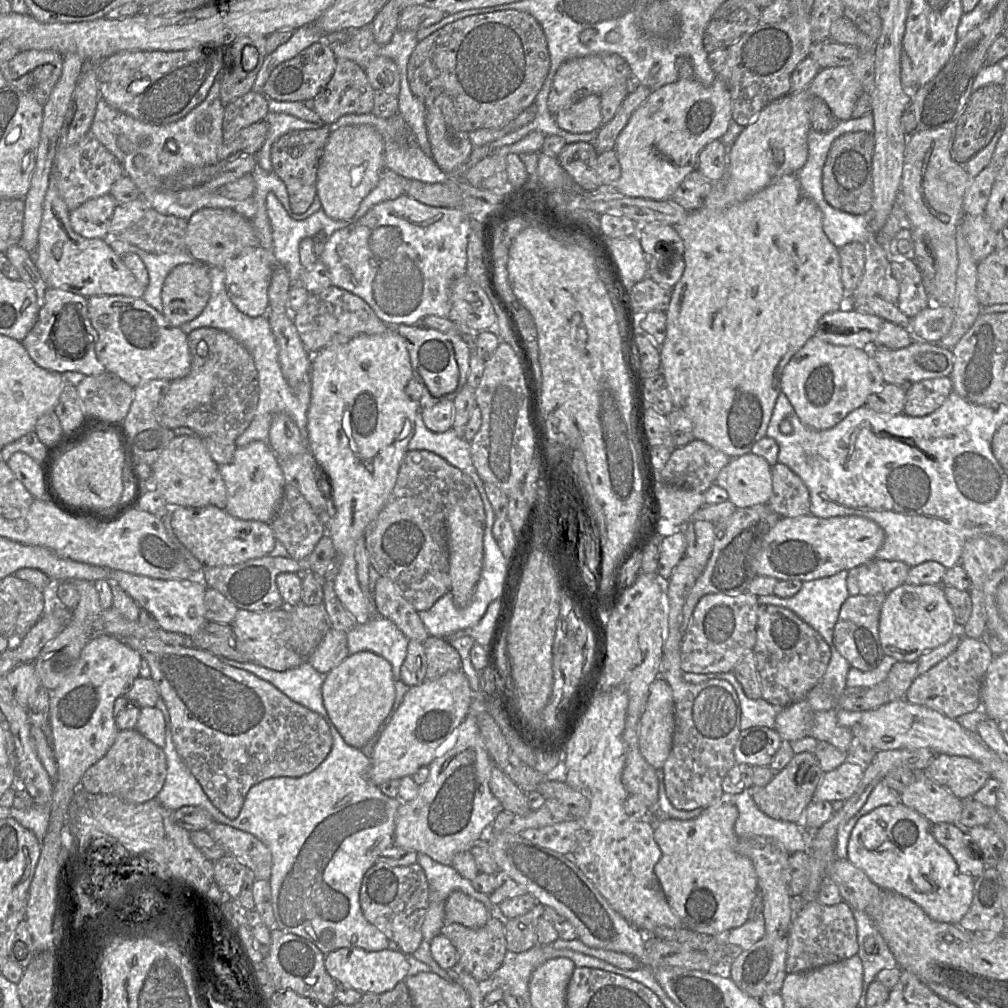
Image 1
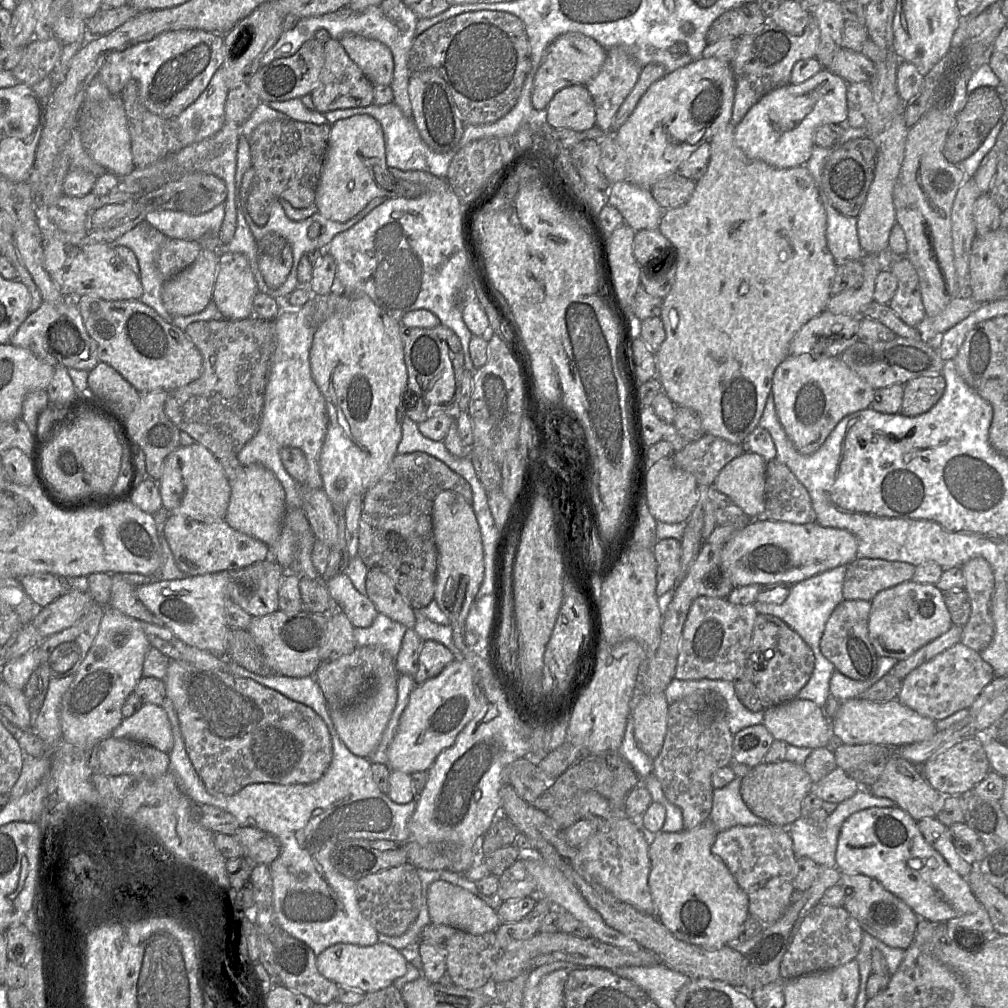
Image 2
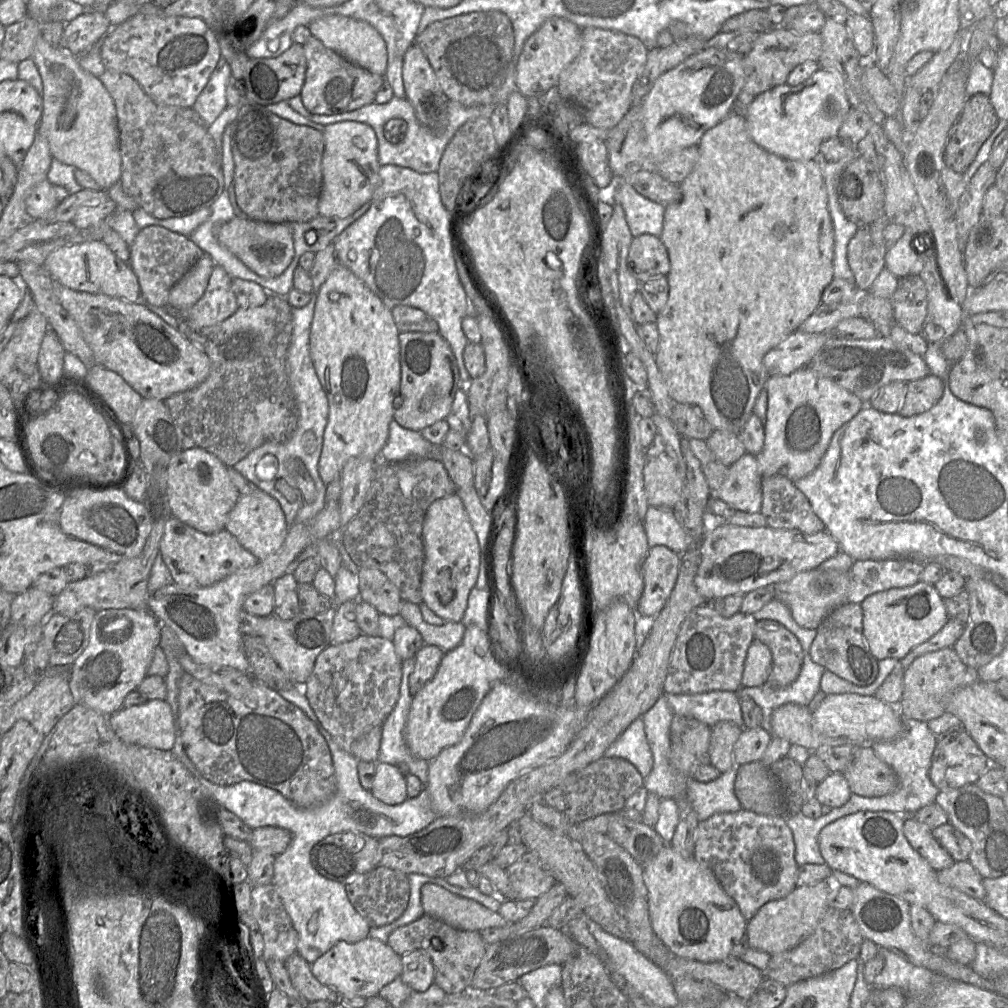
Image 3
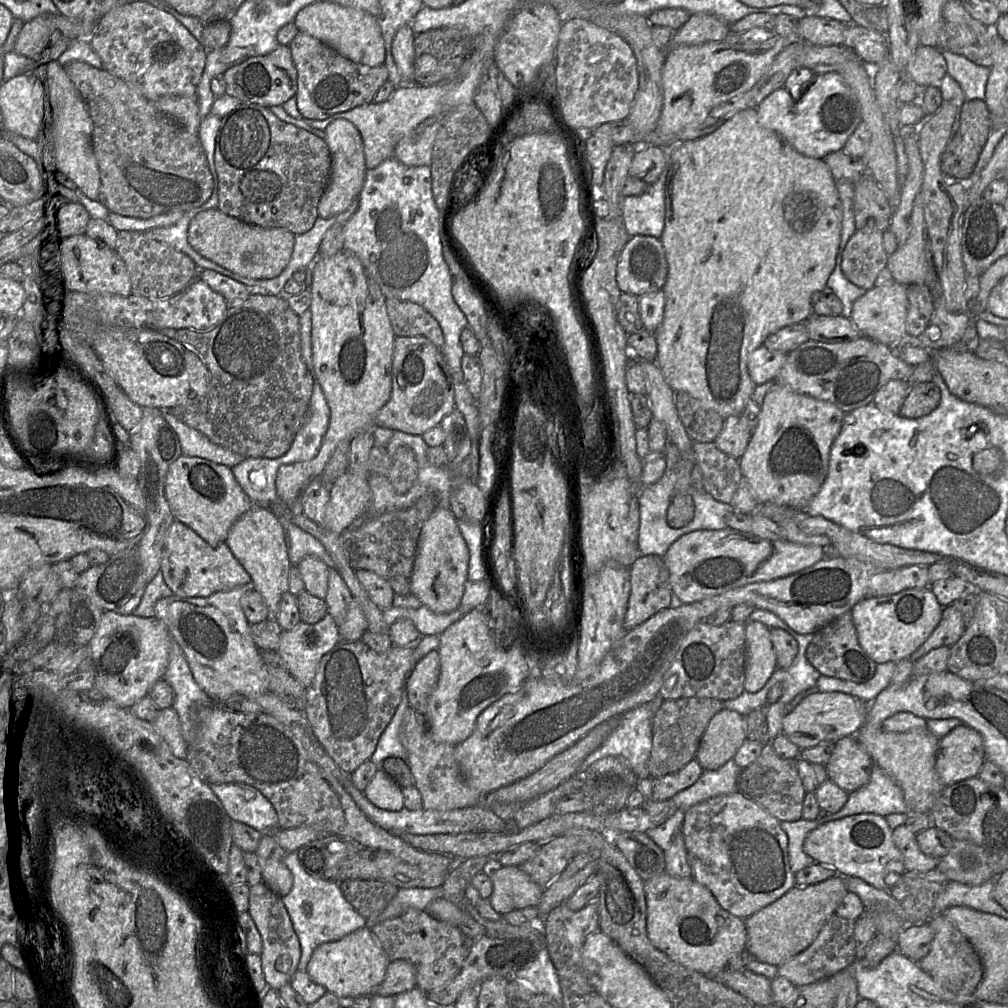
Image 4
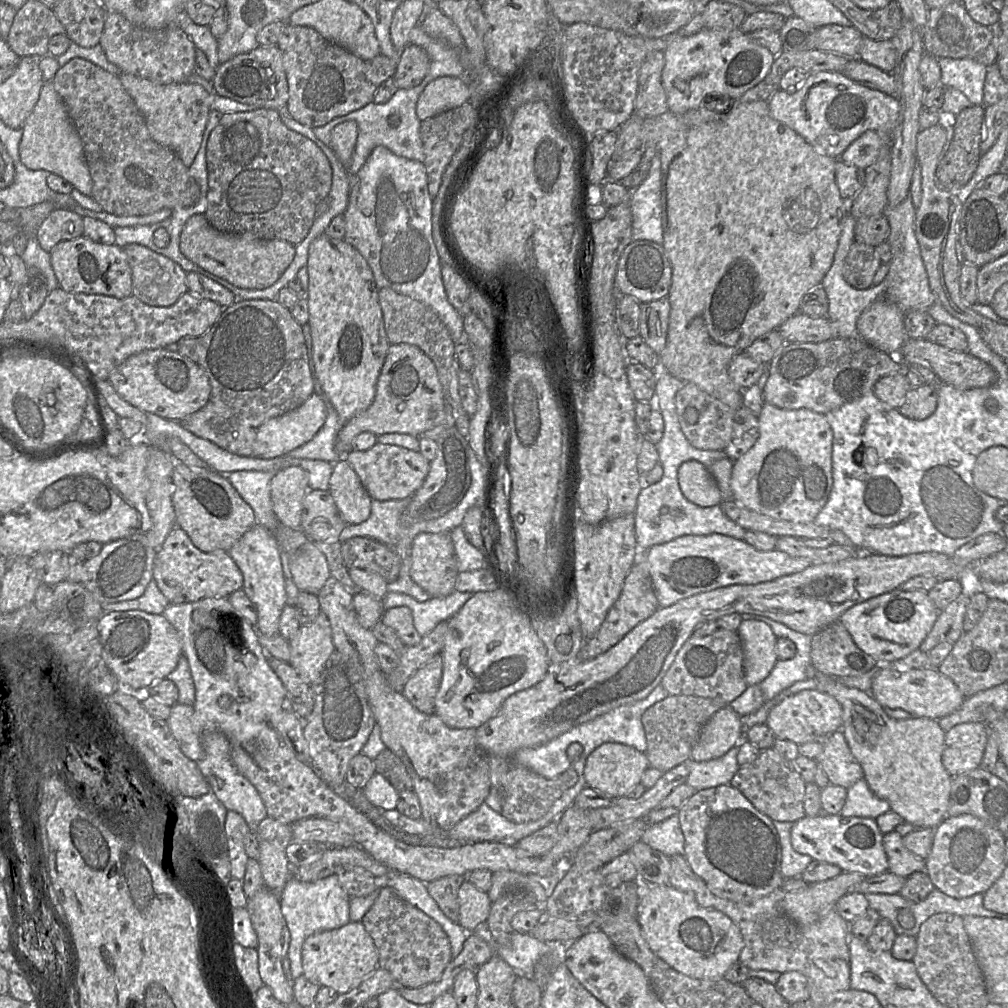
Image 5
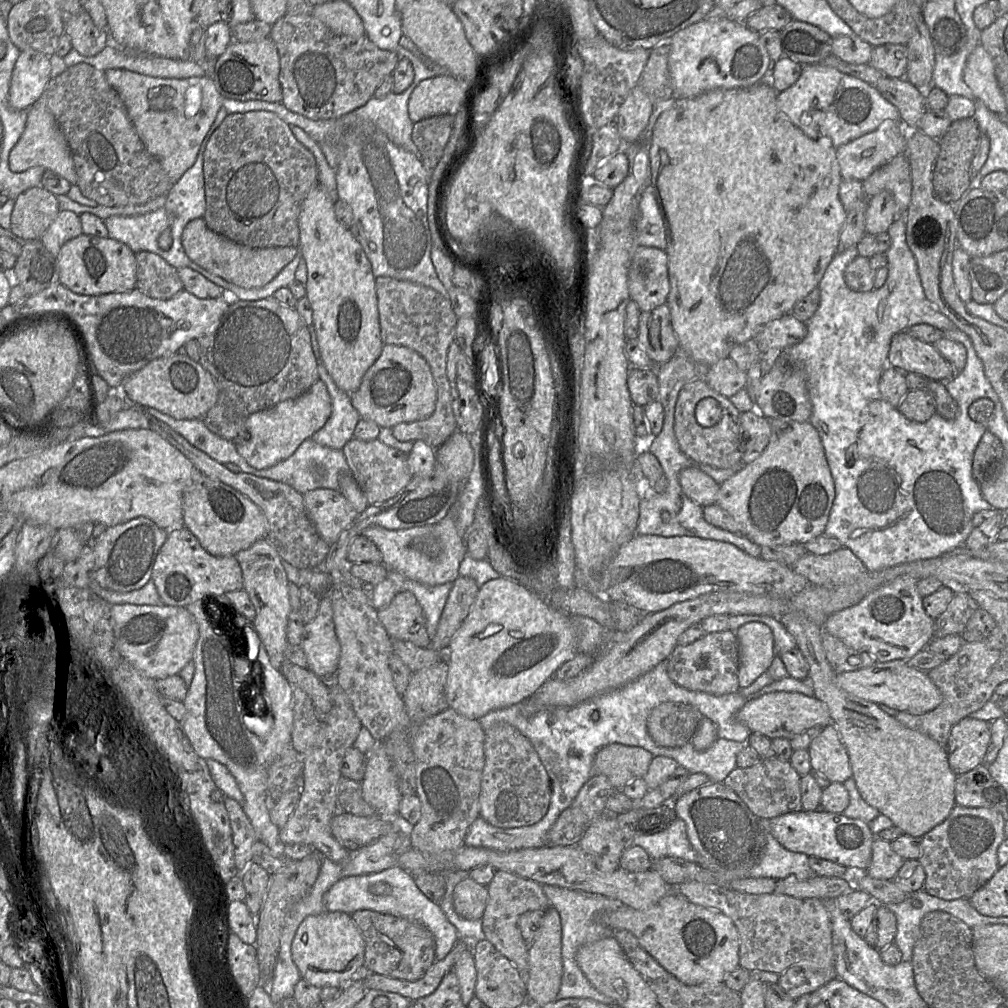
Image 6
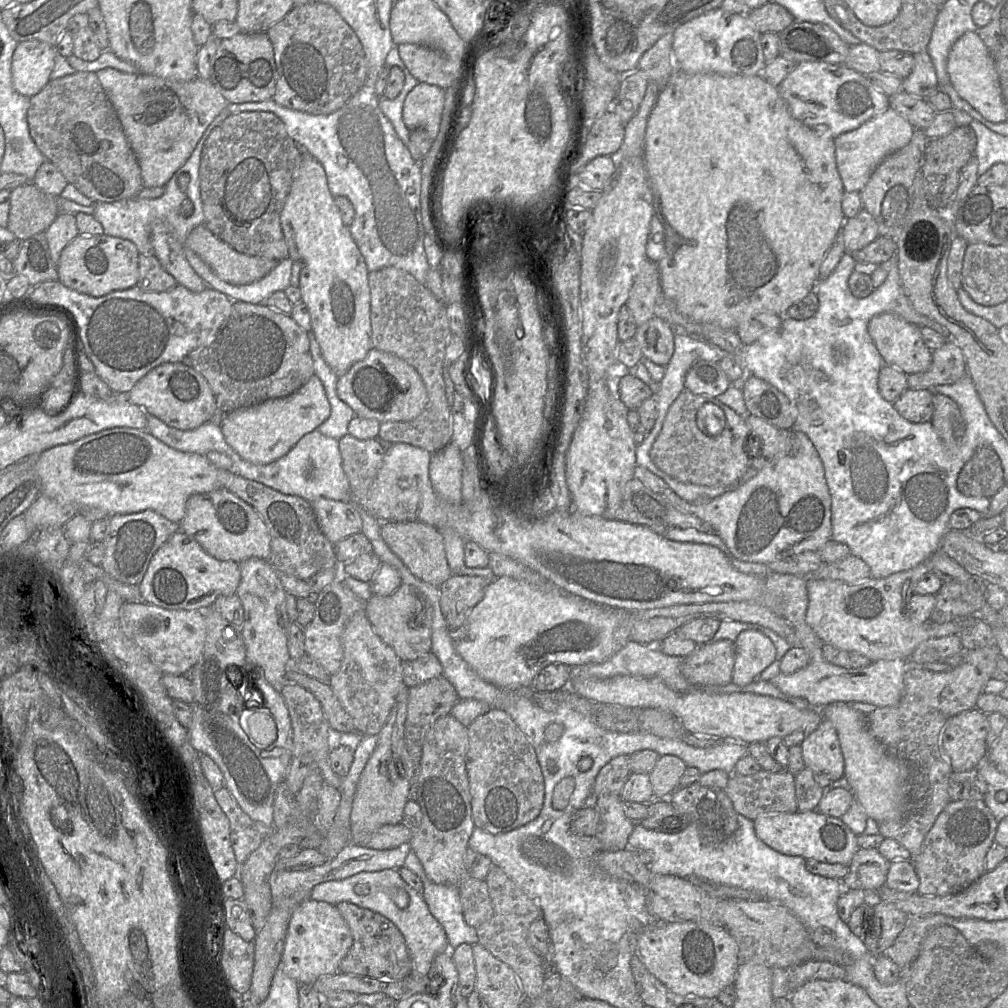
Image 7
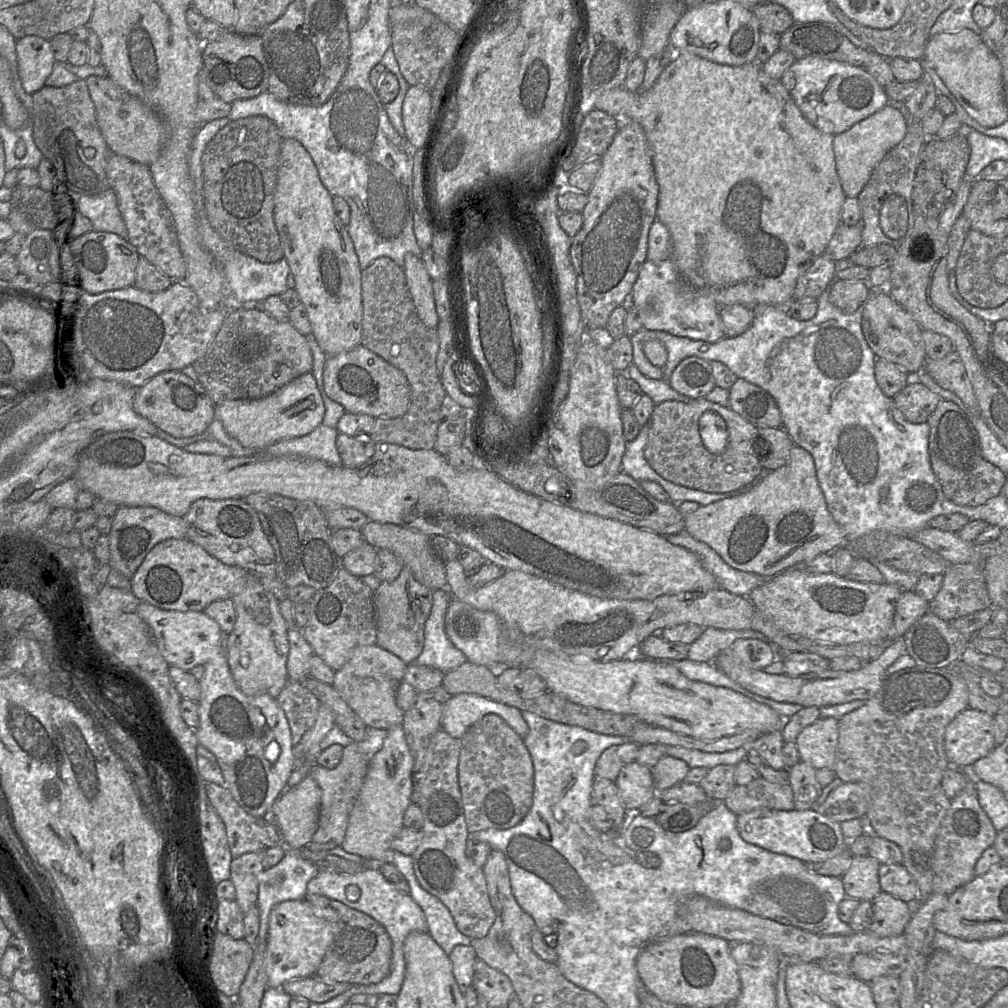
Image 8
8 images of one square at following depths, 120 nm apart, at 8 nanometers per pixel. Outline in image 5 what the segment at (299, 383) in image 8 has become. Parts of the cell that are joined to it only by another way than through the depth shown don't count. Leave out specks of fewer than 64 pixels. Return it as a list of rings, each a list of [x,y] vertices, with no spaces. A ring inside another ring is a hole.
[[[313,393],[296,409],[271,418],[258,428],[252,456],[272,459],[286,455],[291,450],[310,441],[324,425],[326,418],[327,408],[324,401]]]

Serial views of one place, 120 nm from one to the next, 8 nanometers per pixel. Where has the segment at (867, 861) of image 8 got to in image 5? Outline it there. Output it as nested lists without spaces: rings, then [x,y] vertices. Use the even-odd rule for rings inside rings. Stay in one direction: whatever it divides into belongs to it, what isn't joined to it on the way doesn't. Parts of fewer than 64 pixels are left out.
[[[894,830],[883,835],[882,844],[887,855],[888,872],[904,878],[914,872],[925,872],[925,860],[910,852],[904,846],[902,838]]]

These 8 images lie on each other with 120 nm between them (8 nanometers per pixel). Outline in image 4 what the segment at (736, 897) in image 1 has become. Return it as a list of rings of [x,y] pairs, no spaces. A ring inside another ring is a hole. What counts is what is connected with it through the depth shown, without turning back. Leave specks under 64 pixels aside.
[[[666,871],[644,882],[646,930],[651,943],[676,963],[701,974],[716,973],[737,953],[746,949],[745,921],[724,910],[712,892],[692,877],[678,878]]]

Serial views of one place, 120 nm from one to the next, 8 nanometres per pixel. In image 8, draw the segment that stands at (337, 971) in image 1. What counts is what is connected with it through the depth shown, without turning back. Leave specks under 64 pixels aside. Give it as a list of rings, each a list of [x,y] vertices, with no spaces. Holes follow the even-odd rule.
[[[305,899],[287,900],[275,905],[270,912],[266,938],[265,969],[267,987],[281,988],[293,978],[316,973],[332,939],[330,924],[313,912]]]

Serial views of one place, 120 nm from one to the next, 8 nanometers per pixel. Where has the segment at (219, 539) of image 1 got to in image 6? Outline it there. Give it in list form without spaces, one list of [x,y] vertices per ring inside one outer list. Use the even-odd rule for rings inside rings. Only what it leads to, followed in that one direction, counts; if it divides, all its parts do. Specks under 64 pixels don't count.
[[[183,525],[168,531],[167,539],[156,556],[151,580],[161,602],[168,606],[187,607],[200,600],[216,600],[217,596],[243,589],[243,574],[237,559],[211,555]]]

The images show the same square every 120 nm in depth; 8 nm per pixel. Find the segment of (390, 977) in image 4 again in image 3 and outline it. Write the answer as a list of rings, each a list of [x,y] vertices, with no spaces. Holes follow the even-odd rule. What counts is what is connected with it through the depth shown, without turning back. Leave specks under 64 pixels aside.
[[[415,950],[401,956],[401,980],[414,992],[424,992],[434,983],[434,966],[428,954]]]

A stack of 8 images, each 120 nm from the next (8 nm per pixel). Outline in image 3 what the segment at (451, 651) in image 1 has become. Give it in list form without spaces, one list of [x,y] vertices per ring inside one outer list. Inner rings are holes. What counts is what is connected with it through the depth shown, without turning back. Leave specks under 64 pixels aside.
[[[425,644],[417,652],[415,667],[409,677],[409,688],[413,697],[435,677],[445,653],[437,646]]]

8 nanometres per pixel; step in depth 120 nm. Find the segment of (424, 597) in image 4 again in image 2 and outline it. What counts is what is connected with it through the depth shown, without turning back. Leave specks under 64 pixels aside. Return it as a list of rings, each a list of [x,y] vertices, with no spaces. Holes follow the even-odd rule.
[[[451,490],[441,491],[432,507],[433,534],[437,547],[437,572],[434,600],[449,618],[453,641],[462,651],[466,648],[465,623],[484,579],[484,552],[479,523],[466,499]]]

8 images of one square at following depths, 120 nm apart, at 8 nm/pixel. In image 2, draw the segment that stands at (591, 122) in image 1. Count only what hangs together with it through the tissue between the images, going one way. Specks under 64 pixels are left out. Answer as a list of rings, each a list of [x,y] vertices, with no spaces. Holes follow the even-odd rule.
[[[575,84],[559,90],[544,110],[544,119],[553,129],[582,132],[594,127],[595,104],[586,86]]]

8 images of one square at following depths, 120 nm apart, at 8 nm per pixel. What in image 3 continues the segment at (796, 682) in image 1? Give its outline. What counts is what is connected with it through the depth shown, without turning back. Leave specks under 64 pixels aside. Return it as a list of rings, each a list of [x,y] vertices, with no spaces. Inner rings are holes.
[[[760,620],[756,622],[754,638],[765,644],[772,654],[772,668],[766,684],[784,688],[795,682],[804,658],[797,637],[777,621]]]

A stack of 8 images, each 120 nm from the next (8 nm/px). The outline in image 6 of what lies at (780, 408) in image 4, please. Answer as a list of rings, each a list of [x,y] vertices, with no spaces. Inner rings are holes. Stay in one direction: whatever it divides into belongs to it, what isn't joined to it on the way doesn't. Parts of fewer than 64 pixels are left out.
[[[769,420],[771,424],[771,437],[764,451],[751,463],[741,464],[741,467],[723,484],[720,485],[719,492],[715,504],[728,512],[734,520],[741,526],[741,535],[750,539],[753,543],[760,547],[777,546],[784,544],[800,544],[805,545],[809,541],[824,534],[824,530],[829,518],[830,510],[835,498],[835,486],[825,456],[824,448],[816,428],[809,422],[783,422],[780,420]]]

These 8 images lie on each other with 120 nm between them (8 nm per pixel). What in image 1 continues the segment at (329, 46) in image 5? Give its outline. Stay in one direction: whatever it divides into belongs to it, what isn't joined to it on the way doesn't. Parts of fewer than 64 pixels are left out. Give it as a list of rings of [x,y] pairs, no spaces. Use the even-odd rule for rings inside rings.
[[[337,58],[331,79],[314,98],[314,110],[325,124],[333,124],[346,114],[371,113],[374,91],[361,66]]]

